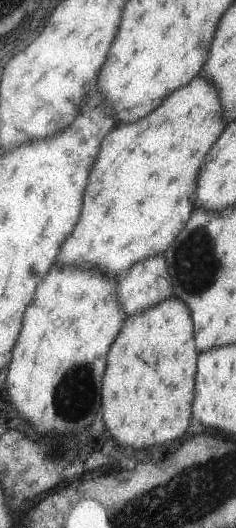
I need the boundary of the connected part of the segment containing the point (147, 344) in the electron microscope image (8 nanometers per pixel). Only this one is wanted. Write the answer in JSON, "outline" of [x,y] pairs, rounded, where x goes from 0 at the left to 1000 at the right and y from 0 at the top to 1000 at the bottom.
{"outline":[[[729,561],[547,598],[458,674],[466,697],[449,697],[449,735],[432,735],[432,788],[475,830],[559,848],[763,830],[814,795],[839,678],[797,580]]]}

